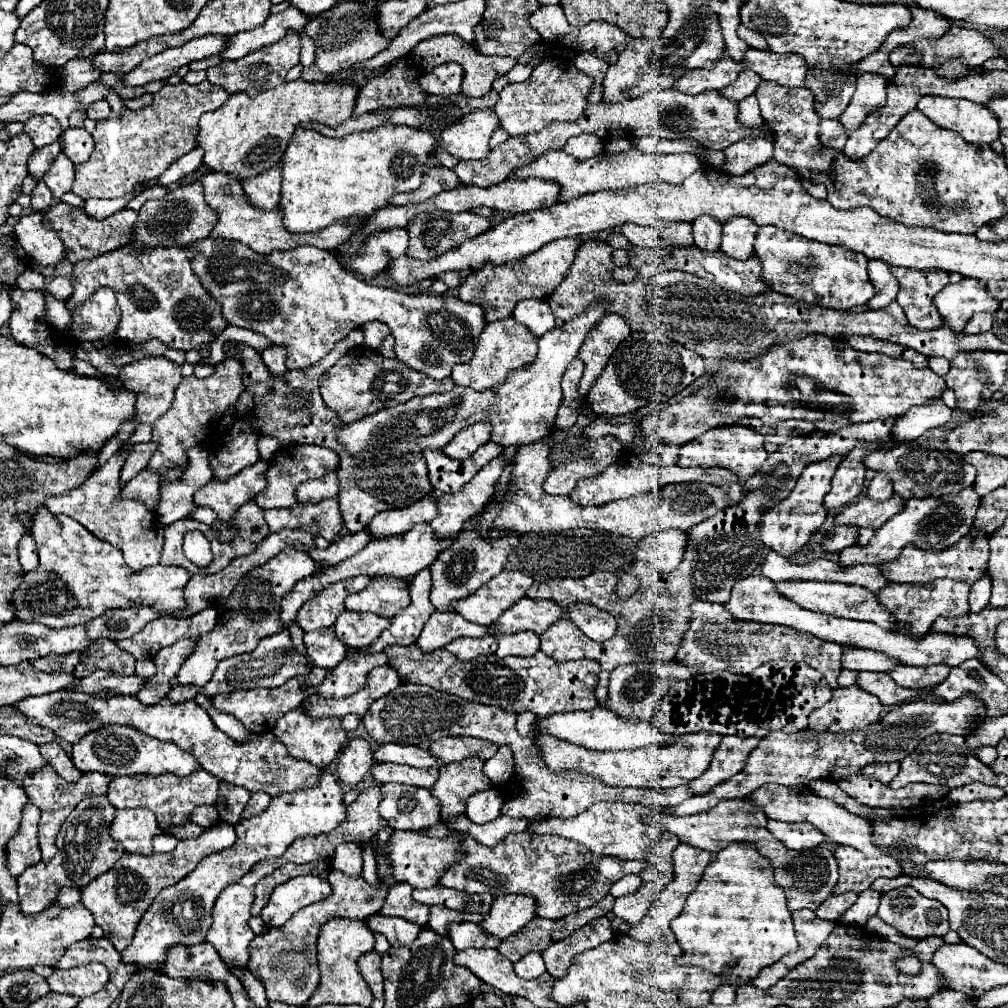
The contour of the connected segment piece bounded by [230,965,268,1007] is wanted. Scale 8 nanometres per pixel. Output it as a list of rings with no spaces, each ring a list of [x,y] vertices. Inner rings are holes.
[[[230,967],[230,971],[232,971],[232,975],[236,975],[238,979],[240,979],[240,983],[242,983],[242,987],[246,989],[246,993],[248,993],[248,997],[256,1003],[256,1005],[260,1005],[260,1007],[268,1007],[268,999],[266,999],[266,989],[264,989],[264,985],[248,971],[248,969],[240,969],[240,967]]]

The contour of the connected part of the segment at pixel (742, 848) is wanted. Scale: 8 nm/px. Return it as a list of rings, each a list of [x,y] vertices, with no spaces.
[[[748,841],[732,843],[716,853],[712,863],[708,863],[696,891],[688,897],[682,913],[670,921],[670,927],[678,939],[678,945],[684,949],[684,955],[678,957],[680,965],[698,965],[702,969],[708,969],[710,973],[716,973],[724,983],[750,983],[756,973],[760,973],[760,969],[774,965],[786,953],[798,949],[784,889],[776,885],[770,861],[758,853],[754,843]]]

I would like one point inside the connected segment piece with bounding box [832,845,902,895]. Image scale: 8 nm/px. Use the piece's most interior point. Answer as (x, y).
(858, 871)

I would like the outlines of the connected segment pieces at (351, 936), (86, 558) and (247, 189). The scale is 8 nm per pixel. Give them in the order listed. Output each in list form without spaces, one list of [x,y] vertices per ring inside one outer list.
[[[330,919],[320,927],[318,935],[318,969],[320,969],[320,985],[308,999],[310,1007],[324,1005],[324,1003],[334,1003],[334,1005],[357,1004],[370,1007],[373,1001],[372,991],[368,983],[364,981],[360,969],[358,969],[358,959],[360,955],[368,953],[374,949],[374,933],[366,927],[364,921],[358,919]]]
[[[44,505],[38,509],[34,517],[32,537],[36,541],[36,549],[40,555],[40,567],[34,573],[26,573],[22,585],[16,589],[16,619],[28,623],[44,623],[48,627],[64,627],[64,625],[80,625],[100,617],[108,609],[128,609],[128,607],[154,607],[160,615],[174,615],[176,611],[186,609],[184,587],[190,581],[190,573],[184,567],[164,567],[152,565],[140,571],[132,571],[122,551],[114,545],[92,537],[88,529],[84,529],[78,521],[58,515],[54,517]]]
[[[278,161],[268,171],[246,179],[242,187],[250,203],[254,203],[258,209],[276,209],[280,203],[280,183],[282,183],[282,163]]]

